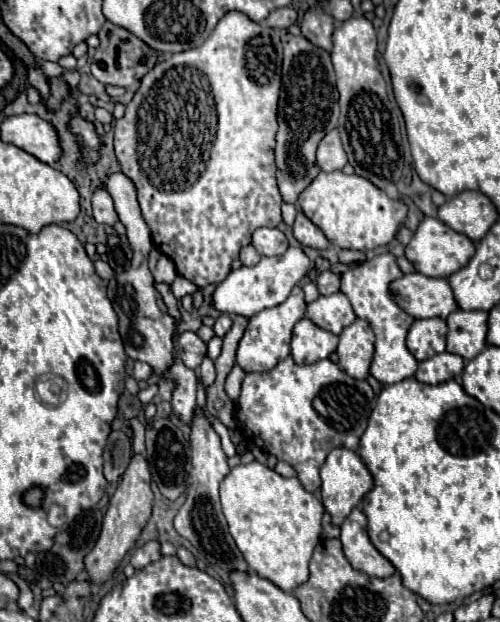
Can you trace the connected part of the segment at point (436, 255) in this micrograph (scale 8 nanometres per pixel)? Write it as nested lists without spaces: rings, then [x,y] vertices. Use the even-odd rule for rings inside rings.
[[[424,218],[404,252],[408,262],[412,262],[412,266],[416,268],[416,272],[424,276],[434,276],[434,278],[448,278],[450,274],[466,266],[472,254],[474,254],[474,242],[468,236],[454,232],[440,218]]]

